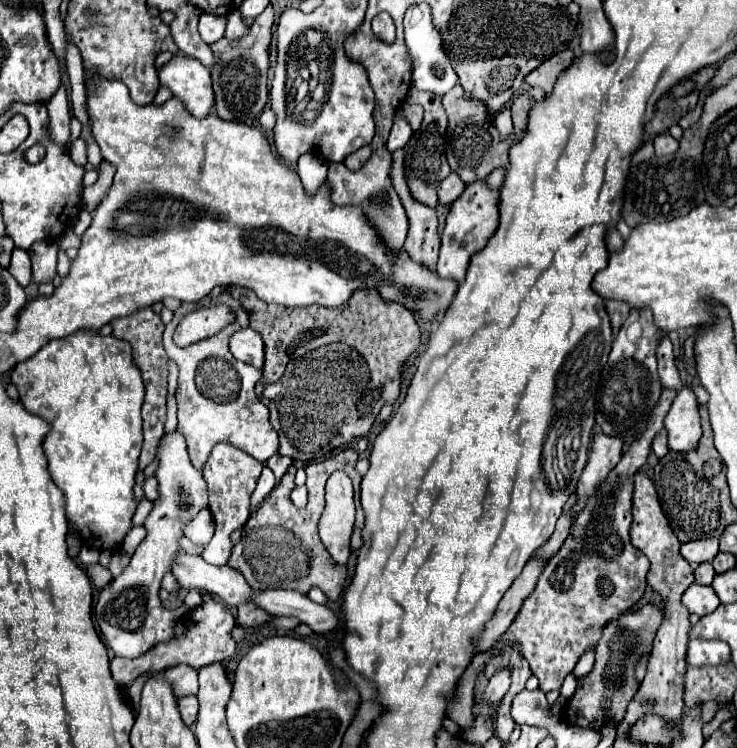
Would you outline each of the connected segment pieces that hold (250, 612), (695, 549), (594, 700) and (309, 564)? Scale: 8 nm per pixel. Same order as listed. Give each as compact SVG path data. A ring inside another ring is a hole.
M253 602L241 604L241 606L237 608L237 614L239 614L237 622L239 622L243 628L265 626L265 624L269 624L269 622L273 620L271 614L267 614L263 608L259 608L259 606L253 604Z
M709 538L709 540L697 540L697 542L687 542L681 546L681 556L691 562L691 564L701 564L701 562L711 562L717 552L719 552L719 540Z
M645 604L633 612L625 612L619 618L607 622L601 640L595 646L597 652L595 666L587 676L579 678L579 686L575 694L565 702L561 718L571 720L581 728L593 728L597 732L607 724L617 726L625 718L627 704L637 692L637 678L635 678L637 662L641 662L643 656L651 654L653 640L661 626L661 620L663 620L663 610L655 608L653 604Z
M347 448L341 450L333 460L325 460L319 464L309 464L307 470L307 488L309 488L309 504L305 508L297 508L289 494L295 487L296 468L291 465L281 482L273 488L273 492L265 498L257 512L251 514L251 524L247 524L247 536L239 544L233 546L233 556L229 566L241 570L245 580L253 586L253 590L269 590L269 588L289 588L307 594L313 586L319 586L333 602L341 598L347 580L347 568L337 566L331 554L325 550L319 534L317 522L325 508L325 482L335 470L343 470L351 478L357 476L357 452Z

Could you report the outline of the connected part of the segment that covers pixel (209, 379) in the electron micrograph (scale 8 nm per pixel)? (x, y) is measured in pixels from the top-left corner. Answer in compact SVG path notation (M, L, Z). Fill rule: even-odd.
M223 292L215 298L203 298L201 302L187 302L187 304L183 302L179 306L179 310L175 310L173 320L167 324L167 328L163 332L165 352L179 366L179 386L177 386L179 426L177 426L177 430L181 430L181 434L185 434L189 458L193 460L193 466L199 472L203 472L205 458L209 458L209 454L217 442L229 442L233 446L239 446L239 450L245 450L249 456L253 456L259 462L267 462L279 450L277 432L269 424L269 410L255 396L255 384L261 378L261 370L255 366L249 366L245 362L239 362L229 352L231 334L235 334L237 330L243 330L247 326L249 326L249 316L247 316L245 308L241 306L241 302L237 302L229 292ZM221 302L229 304L235 310L237 318L233 324L223 328L219 334L215 334L207 340L189 344L185 348L179 348L173 342L175 326L179 324L179 320L185 314L189 314L191 310L203 308L207 304L221 304ZM191 420L203 420L203 428L191 430Z

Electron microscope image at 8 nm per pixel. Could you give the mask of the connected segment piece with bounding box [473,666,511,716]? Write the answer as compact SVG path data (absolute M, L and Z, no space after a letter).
M505 666L501 670L497 670L495 676L489 680L483 700L481 700L481 704L473 706L473 712L483 714L483 716L493 716L493 710L499 708L499 702L505 696L505 692L509 690L509 684L511 684L511 670L509 670L509 666Z

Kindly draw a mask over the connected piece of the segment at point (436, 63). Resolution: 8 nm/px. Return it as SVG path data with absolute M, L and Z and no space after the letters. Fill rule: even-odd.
M413 4L405 12L405 46L407 54L411 58L411 70L413 70L413 86L419 90L427 90L433 94L443 96L457 84L457 74L443 50L441 32L433 24L433 14L429 10L429 4Z

